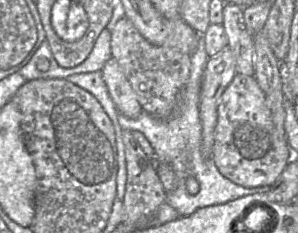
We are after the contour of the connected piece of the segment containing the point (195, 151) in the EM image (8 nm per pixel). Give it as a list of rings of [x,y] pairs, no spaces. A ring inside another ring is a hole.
[[[198,33],[197,48],[191,54],[190,75],[178,97],[176,117],[179,117],[179,130],[177,134],[167,135],[167,129],[160,129],[158,126],[150,123],[150,121],[146,121],[141,125],[133,119],[120,115],[120,113],[118,115],[118,121],[122,130],[132,132],[139,131],[143,133],[154,148],[157,158],[172,166],[176,174],[176,186],[172,191],[166,193],[166,203],[173,207],[180,217],[191,215],[196,210],[204,207],[225,204],[229,201],[255,193],[266,193],[272,186],[246,188],[235,184],[220,173],[212,156],[205,156],[202,152],[202,127],[199,117],[200,95],[203,74],[209,58],[210,56],[206,51],[204,34]],[[188,176],[195,177],[199,182],[200,190],[195,195],[189,194],[186,190],[185,182]]]

